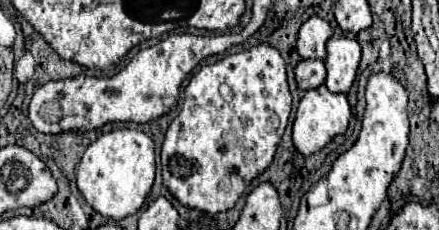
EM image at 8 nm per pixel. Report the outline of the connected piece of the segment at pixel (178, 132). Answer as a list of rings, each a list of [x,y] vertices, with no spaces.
[[[259,44],[201,66],[185,88],[181,112],[165,134],[163,184],[187,208],[207,214],[231,210],[245,188],[271,164],[289,114],[285,60],[273,46]]]

